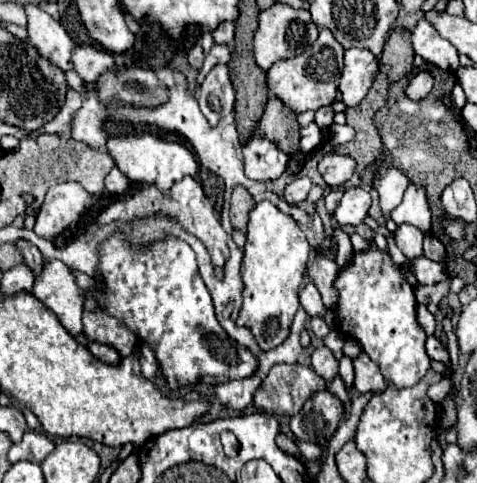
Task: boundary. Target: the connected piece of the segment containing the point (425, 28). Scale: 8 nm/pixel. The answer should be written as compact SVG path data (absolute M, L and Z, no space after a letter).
M425 18L419 20L419 24L415 26L411 34L411 42L413 42L415 54L419 54L425 62L433 62L435 66L449 70L449 72L457 70L459 66L457 48L453 48L449 40L439 36L439 32Z

